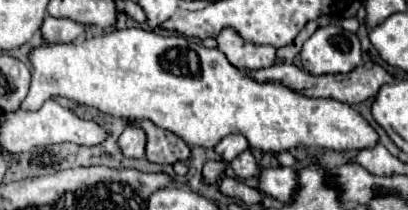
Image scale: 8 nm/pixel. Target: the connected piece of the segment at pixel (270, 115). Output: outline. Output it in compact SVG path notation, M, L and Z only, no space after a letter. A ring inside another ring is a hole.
M123 29L123 31L105 33L101 37L85 39L83 43L59 43L59 45L39 43L31 51L29 57L31 57L31 63L33 63L33 83L31 83L31 89L27 93L27 99L21 103L21 109L27 109L27 111L37 111L47 99L51 99L53 95L61 95L65 99L71 99L71 101L95 107L95 109L99 109L103 113L109 113L113 117L151 119L155 125L159 125L163 129L169 129L175 135L179 135L181 139L185 139L185 143L191 145L191 147L195 147L195 145L199 145L199 147L215 147L223 137L227 137L231 133L241 133L241 135L247 137L251 149L263 151L263 153L273 153L273 155L279 155L281 151L289 151L289 149L295 149L295 147L305 147L305 149L319 147L319 149L333 149L333 151L363 151L363 149L373 149L379 143L379 133L351 105L347 105L343 101L337 101L337 99L309 99L305 95L295 93L293 89L289 89L285 85L279 85L279 83L265 83L265 85L261 85L261 83L253 81L251 77L247 77L241 69L233 67L219 49L207 49L207 47L203 47L203 45L191 41L191 39L185 39L185 37L165 37L165 35L159 35L159 33L149 31L149 29Z

